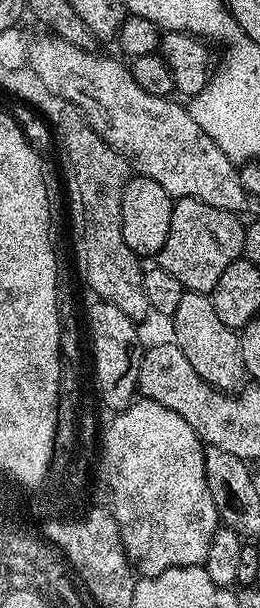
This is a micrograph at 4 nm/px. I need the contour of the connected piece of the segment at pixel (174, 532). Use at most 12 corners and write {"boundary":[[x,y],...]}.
{"boundary":[[134,399],[105,428],[141,576],[204,565],[219,521],[205,449]]}

